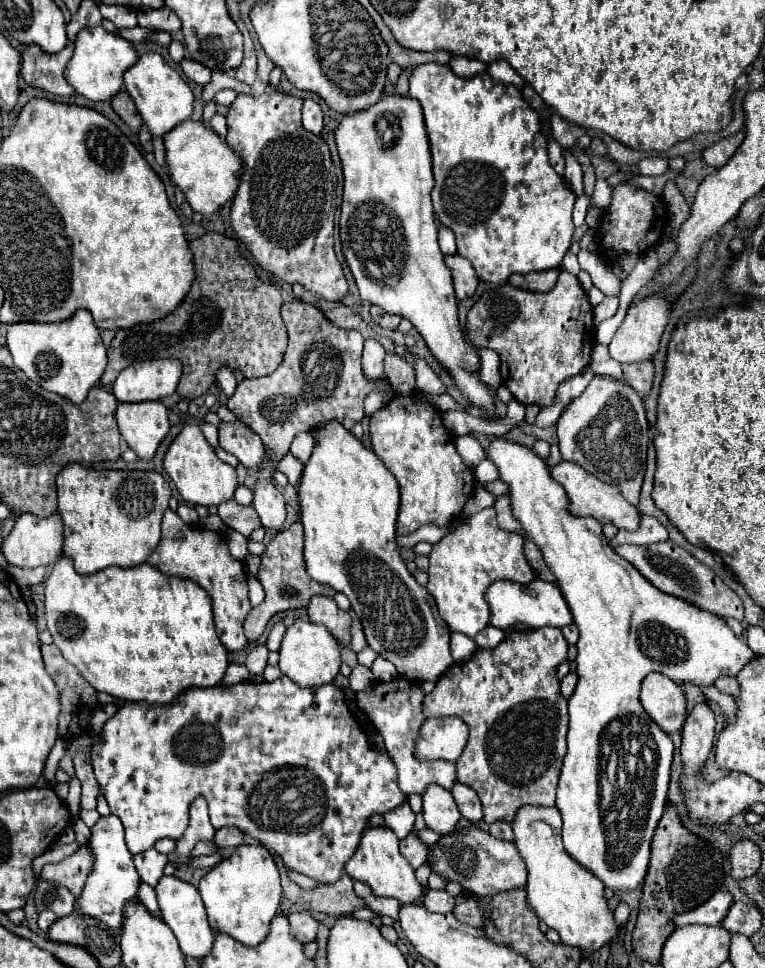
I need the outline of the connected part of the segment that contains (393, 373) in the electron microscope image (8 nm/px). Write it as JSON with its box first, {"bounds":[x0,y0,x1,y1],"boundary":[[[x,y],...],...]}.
{"bounds":[385,355,415,395],"boundary":[[[389,355],[387,361],[385,361],[385,375],[387,375],[387,381],[391,383],[393,391],[403,395],[403,393],[411,393],[415,389],[415,371],[413,367],[401,359],[399,355]]]}

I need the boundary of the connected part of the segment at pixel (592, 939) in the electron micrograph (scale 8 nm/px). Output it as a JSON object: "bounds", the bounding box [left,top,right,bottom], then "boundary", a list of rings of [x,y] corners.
{"bounds":[513,805,617,951],"boundary":[[[523,805],[513,819],[513,843],[527,865],[527,901],[539,921],[555,929],[565,945],[597,951],[617,935],[617,923],[603,897],[601,881],[575,863],[561,843],[561,813],[557,807]]]}

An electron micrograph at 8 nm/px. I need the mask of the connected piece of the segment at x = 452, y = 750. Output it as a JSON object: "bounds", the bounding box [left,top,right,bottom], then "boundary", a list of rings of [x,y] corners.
{"bounds":[415,717,469,761],"boundary":[[[431,717],[423,723],[415,755],[419,759],[455,761],[469,739],[469,727],[459,717]]]}

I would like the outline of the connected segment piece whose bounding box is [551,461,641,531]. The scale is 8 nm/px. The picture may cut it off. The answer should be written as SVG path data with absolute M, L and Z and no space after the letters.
M563 461L559 465L555 465L551 469L551 477L565 489L567 497L569 497L569 511L577 517L593 517L597 519L601 525L605 523L613 523L617 529L625 529L625 531L635 531L639 527L639 511L637 507L633 507L631 503L627 503L621 495L621 491L615 485L607 485L603 481L599 481L597 477L593 477L591 473L587 473L583 467L579 467L577 463L569 463Z

